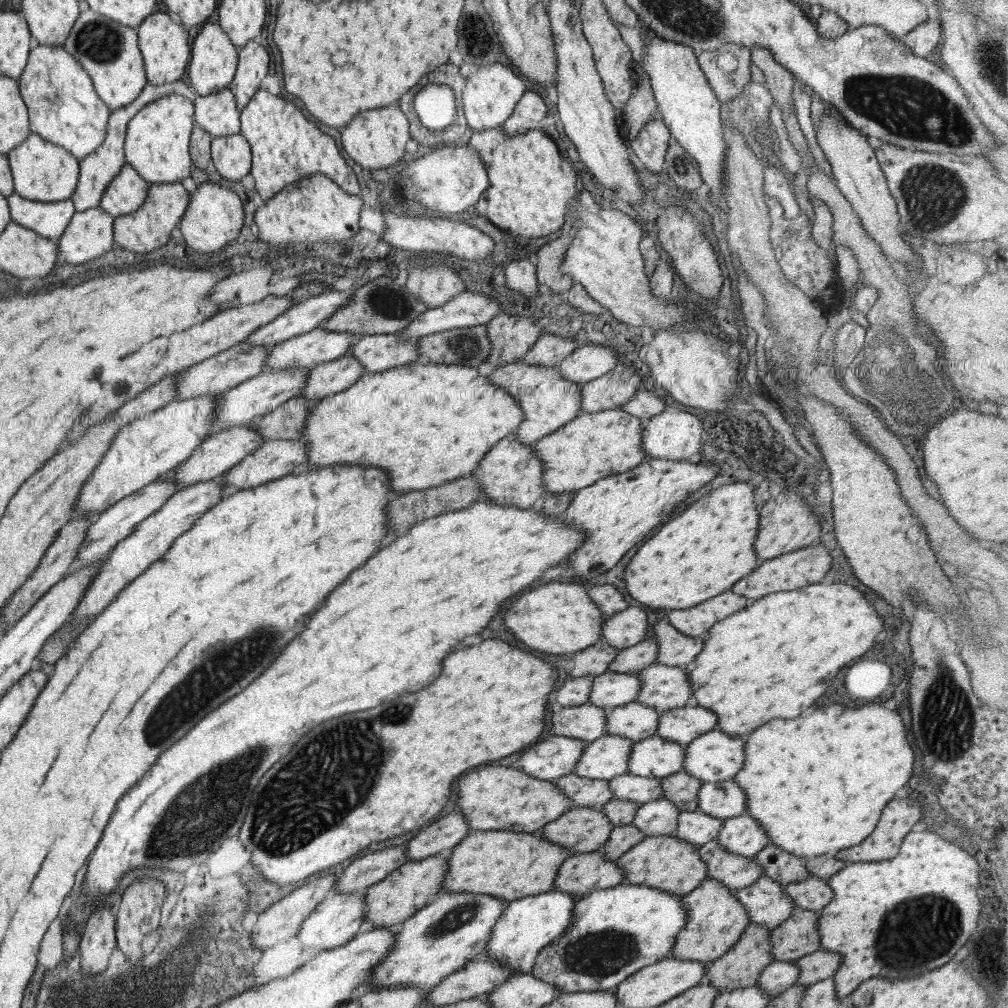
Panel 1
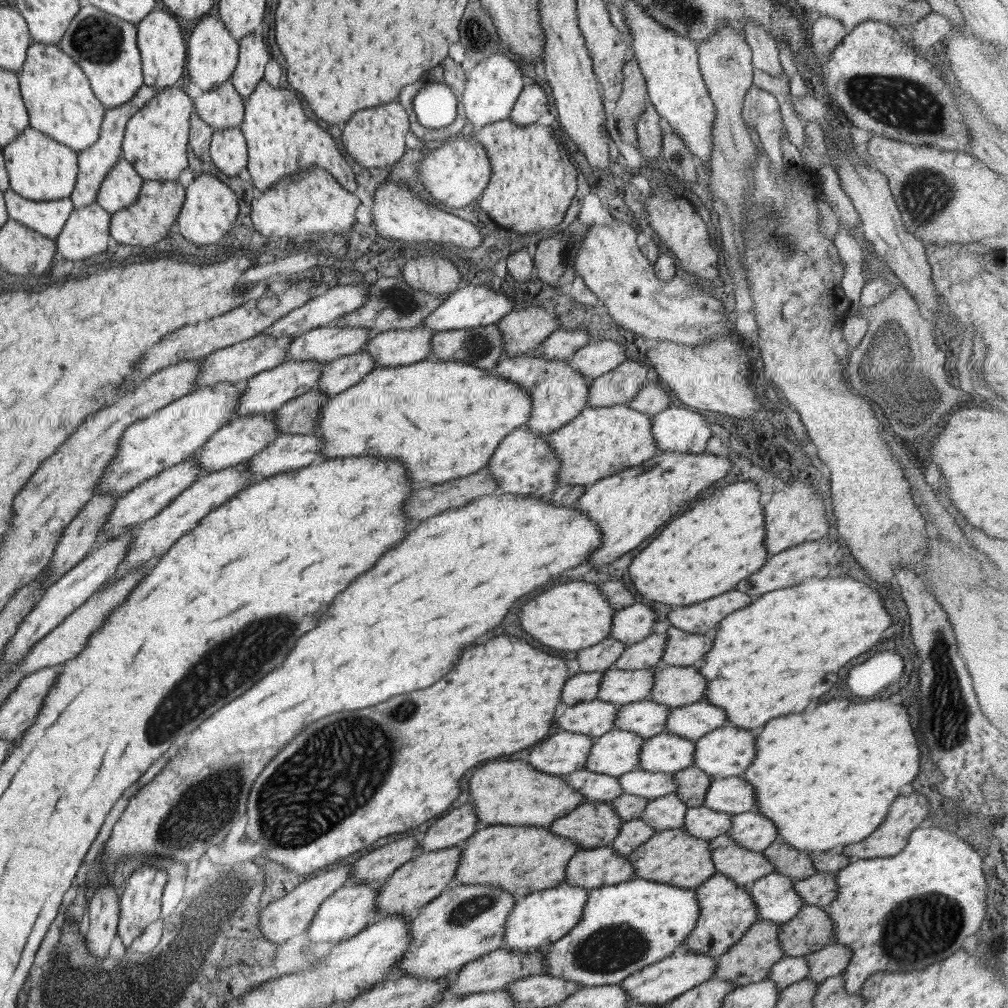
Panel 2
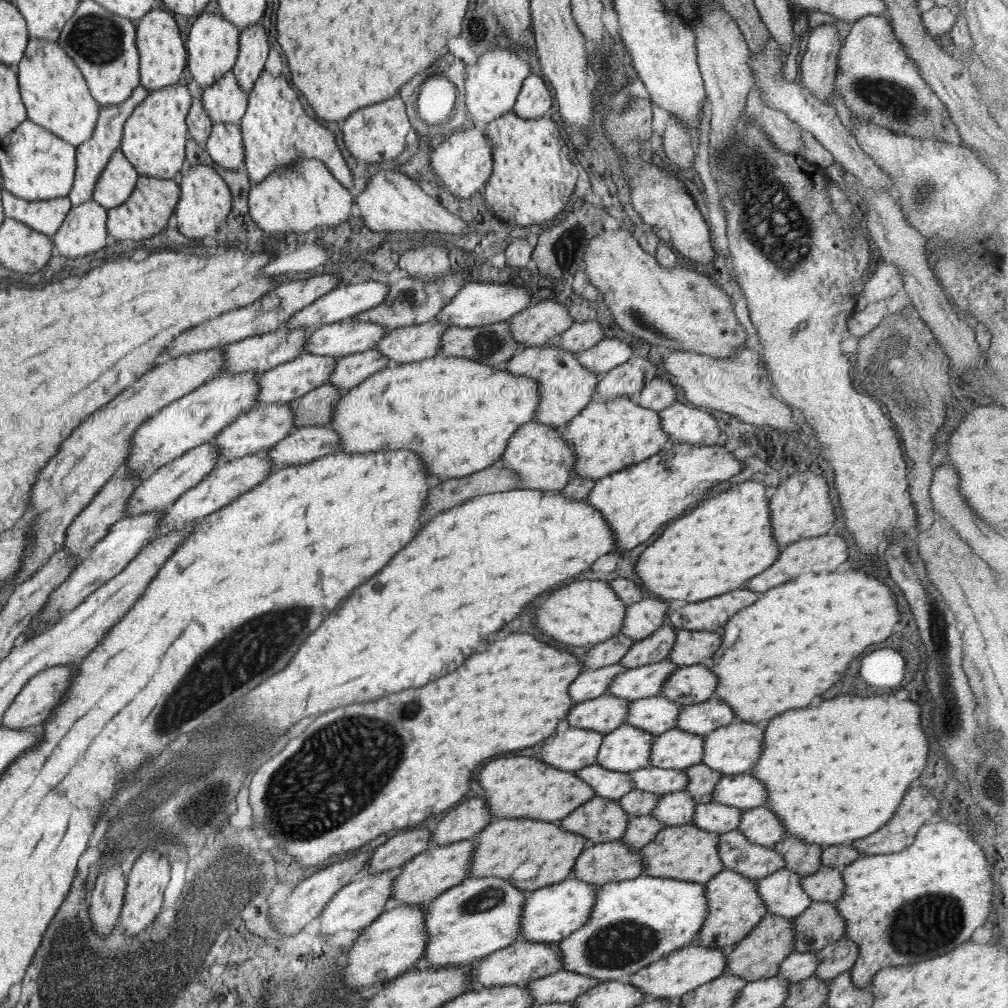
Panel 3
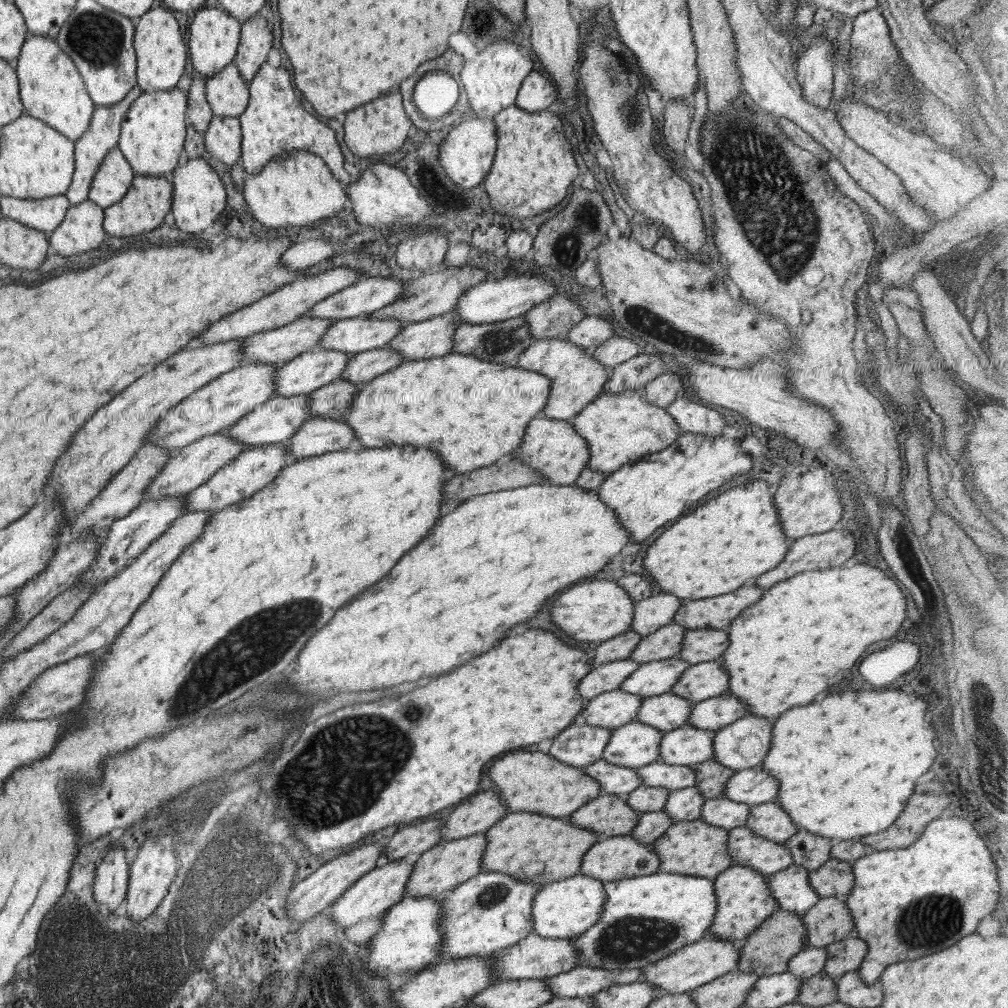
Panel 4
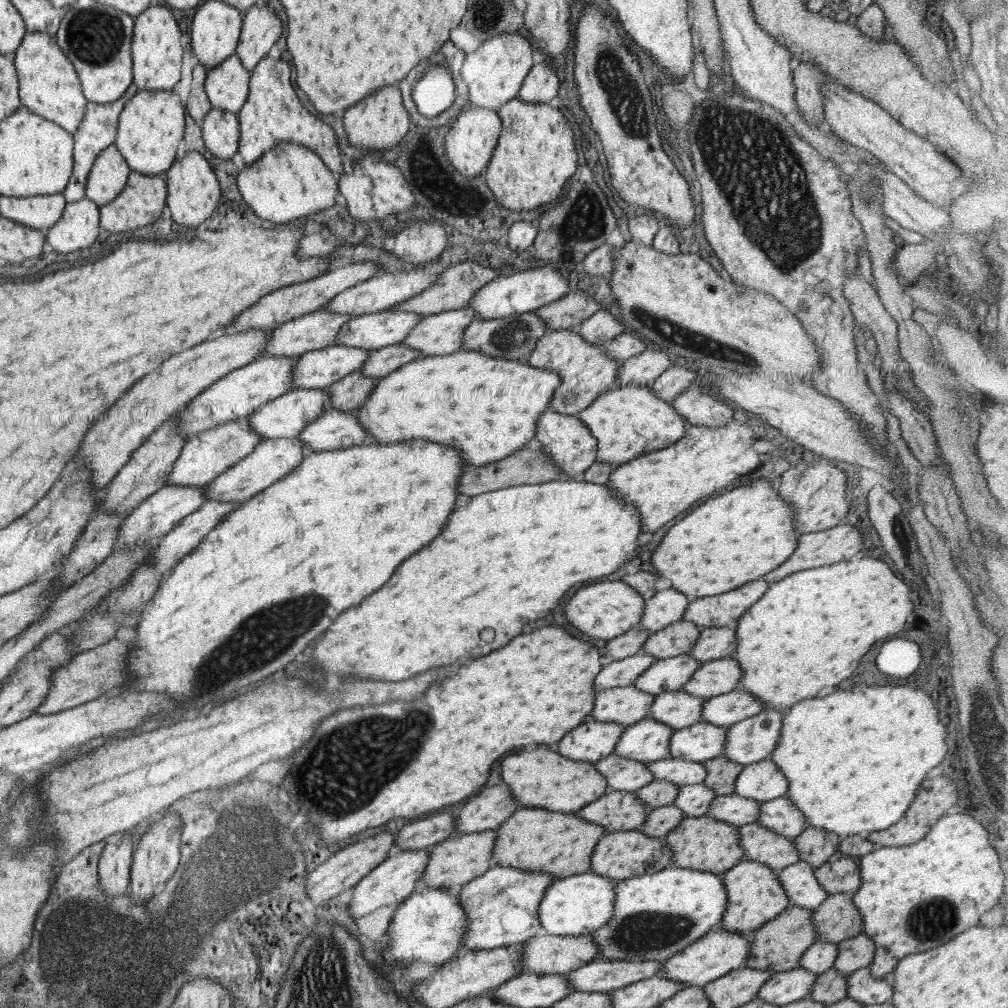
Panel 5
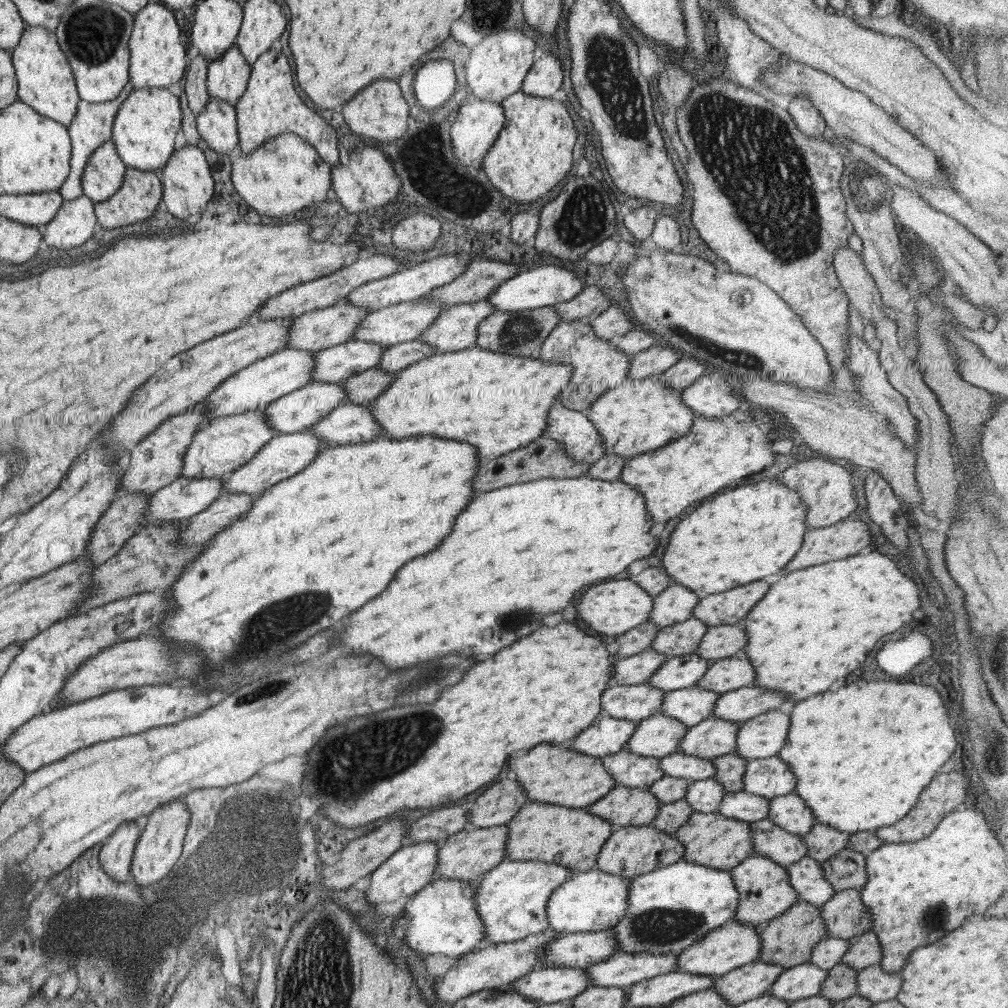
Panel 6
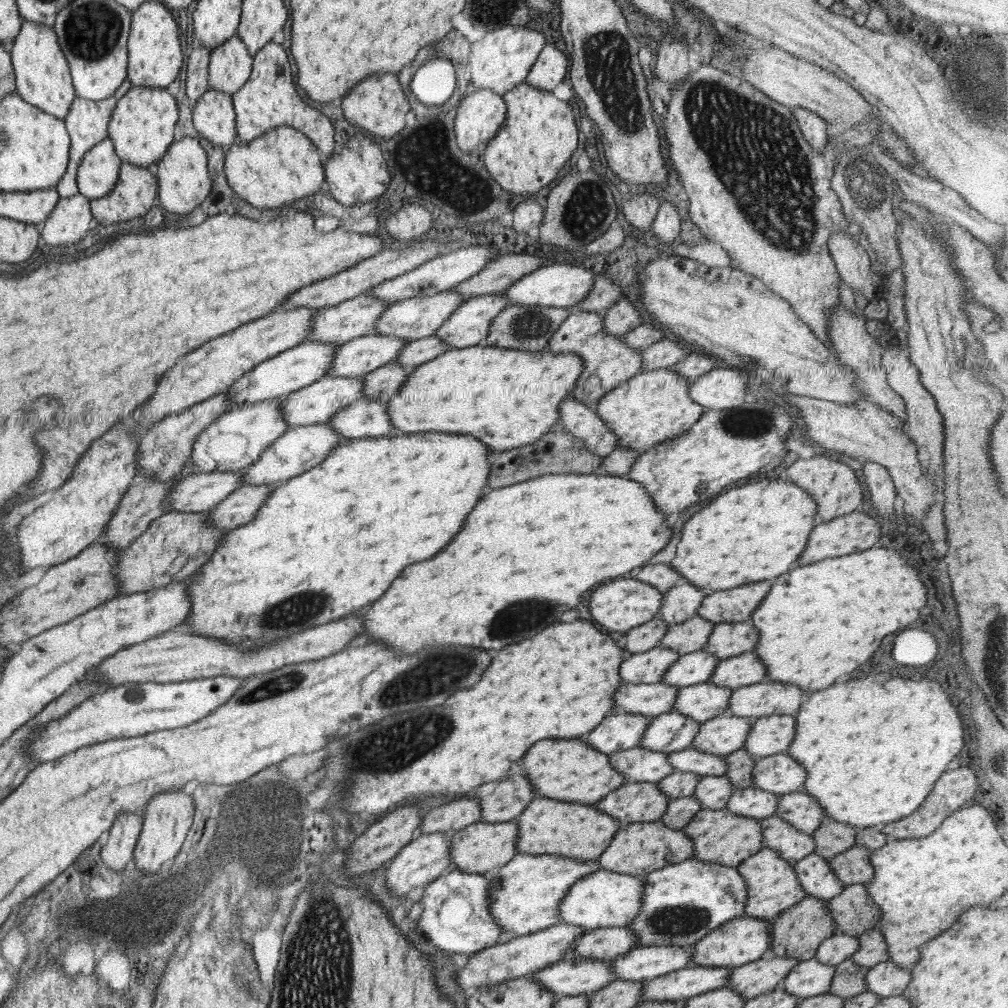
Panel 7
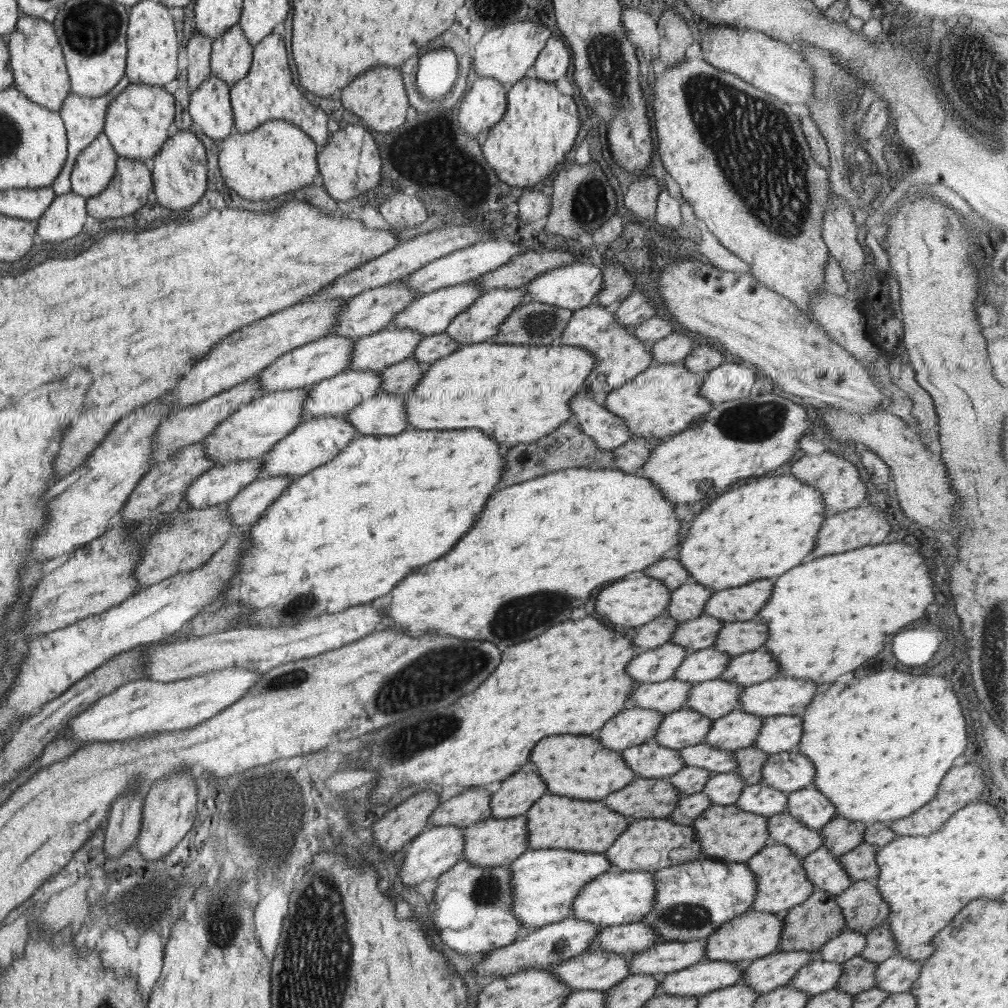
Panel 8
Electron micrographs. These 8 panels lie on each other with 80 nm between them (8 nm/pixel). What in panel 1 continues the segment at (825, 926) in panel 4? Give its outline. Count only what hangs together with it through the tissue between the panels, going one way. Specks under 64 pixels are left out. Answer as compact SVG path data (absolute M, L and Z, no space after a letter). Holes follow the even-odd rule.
M795 908L787 920L771 929L769 943L773 961L795 962L820 950L817 920L817 912Z

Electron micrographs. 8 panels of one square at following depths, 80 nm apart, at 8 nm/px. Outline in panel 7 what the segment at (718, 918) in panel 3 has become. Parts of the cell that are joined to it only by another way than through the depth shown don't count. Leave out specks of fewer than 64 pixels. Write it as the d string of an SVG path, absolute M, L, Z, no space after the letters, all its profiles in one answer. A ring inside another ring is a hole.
M763 848L753 856L748 856L736 866L739 876L742 876L747 891L745 917L761 920L773 920L782 911L797 904L806 894L797 882L793 862L783 860L774 850Z

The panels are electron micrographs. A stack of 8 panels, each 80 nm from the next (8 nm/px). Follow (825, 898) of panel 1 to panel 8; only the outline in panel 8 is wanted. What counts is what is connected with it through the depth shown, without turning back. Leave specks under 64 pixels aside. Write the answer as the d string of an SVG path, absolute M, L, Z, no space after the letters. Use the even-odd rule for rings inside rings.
M861 842L849 852L838 857L838 863L844 868L850 880L875 880L878 875L877 863L874 856L877 847Z

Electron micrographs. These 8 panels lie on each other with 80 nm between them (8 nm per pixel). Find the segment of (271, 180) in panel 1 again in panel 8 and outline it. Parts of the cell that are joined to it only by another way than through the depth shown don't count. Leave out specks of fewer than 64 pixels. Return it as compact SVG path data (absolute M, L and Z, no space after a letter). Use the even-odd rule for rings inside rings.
M270 32L252 47L252 61L247 74L232 84L229 89L230 107L233 115L233 130L251 132L266 120L288 120L299 127L319 150L327 144L327 115L314 107L299 93L296 82L291 83L291 70L287 63L285 46L279 35Z

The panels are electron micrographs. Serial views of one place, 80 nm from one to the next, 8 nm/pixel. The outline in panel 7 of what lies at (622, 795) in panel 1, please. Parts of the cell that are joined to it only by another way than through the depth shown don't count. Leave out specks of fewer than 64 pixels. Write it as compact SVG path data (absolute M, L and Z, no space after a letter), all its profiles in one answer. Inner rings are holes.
M690 747L668 753L668 762L670 762L672 770L677 772L694 772L701 777L721 776L726 769L723 757L705 754Z

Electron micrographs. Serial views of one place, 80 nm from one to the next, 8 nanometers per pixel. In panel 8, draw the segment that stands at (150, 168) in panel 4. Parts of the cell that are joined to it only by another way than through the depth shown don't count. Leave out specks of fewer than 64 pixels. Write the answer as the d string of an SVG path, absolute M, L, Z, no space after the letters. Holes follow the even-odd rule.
M129 84L120 94L111 101L104 119L103 134L108 138L118 157L127 160L143 160L150 162L158 154L166 142L167 128L174 119L174 96L165 94L161 87L149 84Z

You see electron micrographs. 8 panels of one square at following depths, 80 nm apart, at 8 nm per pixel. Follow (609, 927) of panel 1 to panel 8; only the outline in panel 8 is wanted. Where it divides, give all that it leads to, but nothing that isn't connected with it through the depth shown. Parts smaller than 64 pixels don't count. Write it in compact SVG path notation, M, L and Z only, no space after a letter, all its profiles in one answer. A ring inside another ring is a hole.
M700 858L674 865L673 867L660 868L653 872L652 881L655 885L655 894L652 900L652 909L647 912L642 922L653 929L661 943L701 941L711 935L721 924L743 915L753 903L756 882L752 872L748 870L745 862L722 862L715 859Z

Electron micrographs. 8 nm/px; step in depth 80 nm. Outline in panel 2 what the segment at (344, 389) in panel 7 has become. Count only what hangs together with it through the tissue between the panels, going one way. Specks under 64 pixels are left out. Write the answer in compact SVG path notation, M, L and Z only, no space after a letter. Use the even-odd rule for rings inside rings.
M246 414L231 418L226 424L219 427L213 435L203 444L195 456L195 463L203 474L223 470L228 467L235 467L250 460L255 454L261 452L269 442L273 442L279 436L274 424L274 414Z

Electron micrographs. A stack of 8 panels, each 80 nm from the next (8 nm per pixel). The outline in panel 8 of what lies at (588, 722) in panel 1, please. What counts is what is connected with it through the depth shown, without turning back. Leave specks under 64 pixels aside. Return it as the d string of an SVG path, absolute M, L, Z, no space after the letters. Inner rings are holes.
M669 678L659 683L635 685L628 694L627 706L667 714L680 710L685 704L692 683Z

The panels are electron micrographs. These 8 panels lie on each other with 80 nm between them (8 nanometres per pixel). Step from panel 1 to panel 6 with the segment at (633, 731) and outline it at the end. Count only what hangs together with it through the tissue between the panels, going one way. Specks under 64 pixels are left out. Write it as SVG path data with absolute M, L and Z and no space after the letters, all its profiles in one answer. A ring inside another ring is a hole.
M694 685L671 690L662 694L661 708L658 712L669 718L676 718L684 726L692 727L704 718L711 717L718 696L716 692Z

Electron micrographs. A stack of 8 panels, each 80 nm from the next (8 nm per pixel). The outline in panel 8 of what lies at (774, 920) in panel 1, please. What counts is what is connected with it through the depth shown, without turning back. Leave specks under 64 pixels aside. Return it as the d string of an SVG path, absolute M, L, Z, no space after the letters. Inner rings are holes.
M824 846L804 856L801 866L813 890L819 888L823 892L838 895L852 883L844 868L838 863L838 857L833 856Z

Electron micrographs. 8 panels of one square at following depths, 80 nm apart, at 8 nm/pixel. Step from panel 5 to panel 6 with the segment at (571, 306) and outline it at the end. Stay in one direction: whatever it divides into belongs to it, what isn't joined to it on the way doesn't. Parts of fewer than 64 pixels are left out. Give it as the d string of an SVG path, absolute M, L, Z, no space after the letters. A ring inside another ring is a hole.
M589 285L565 302L565 313L563 313L563 304L554 304L552 307L558 314L559 322L567 320L588 322L600 312L603 312L609 305L609 299L605 299L602 290L595 285Z

